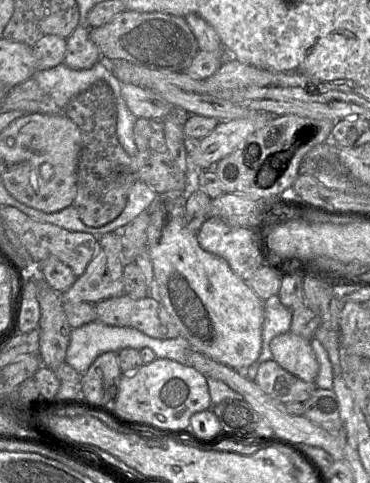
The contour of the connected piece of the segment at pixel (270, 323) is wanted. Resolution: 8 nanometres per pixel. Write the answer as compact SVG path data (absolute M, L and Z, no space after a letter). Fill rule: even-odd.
M282 304L276 307L264 308L264 319L262 324L262 348L258 359L245 370L237 370L249 380L254 380L258 368L263 362L272 360L270 342L278 335L287 333L291 325L291 310Z

